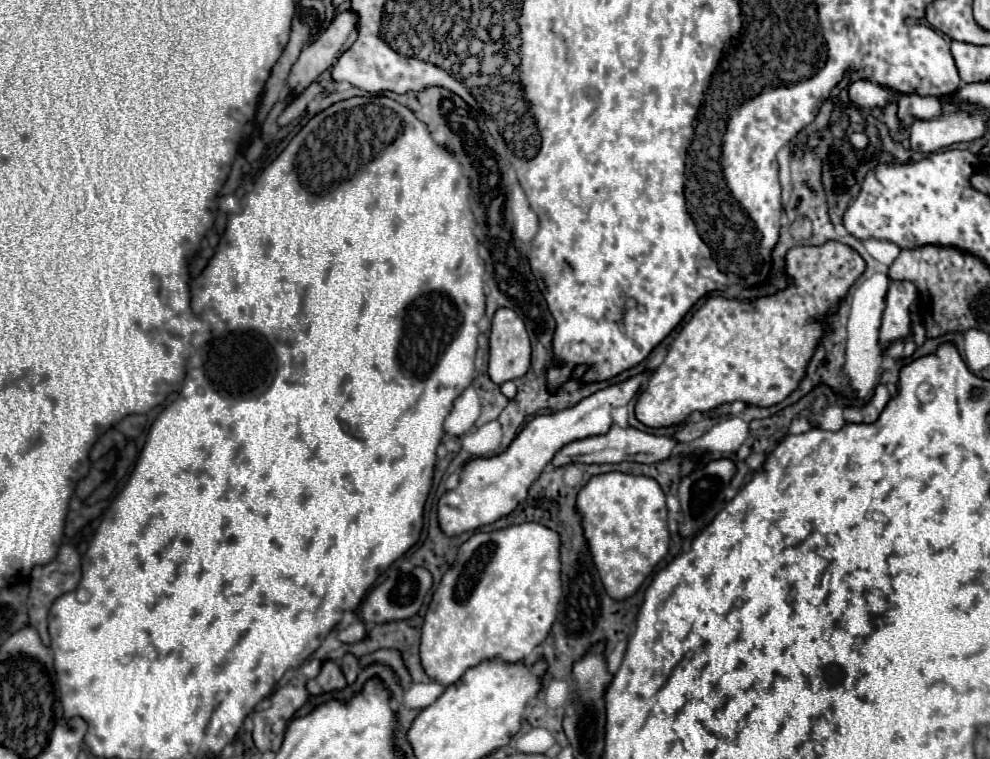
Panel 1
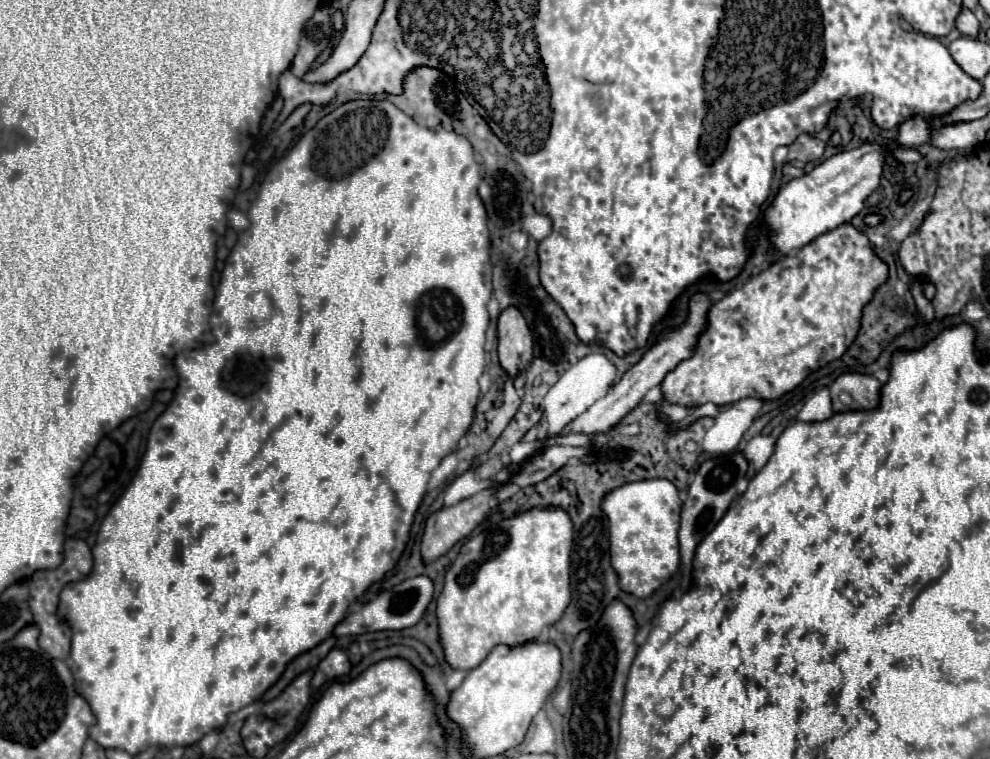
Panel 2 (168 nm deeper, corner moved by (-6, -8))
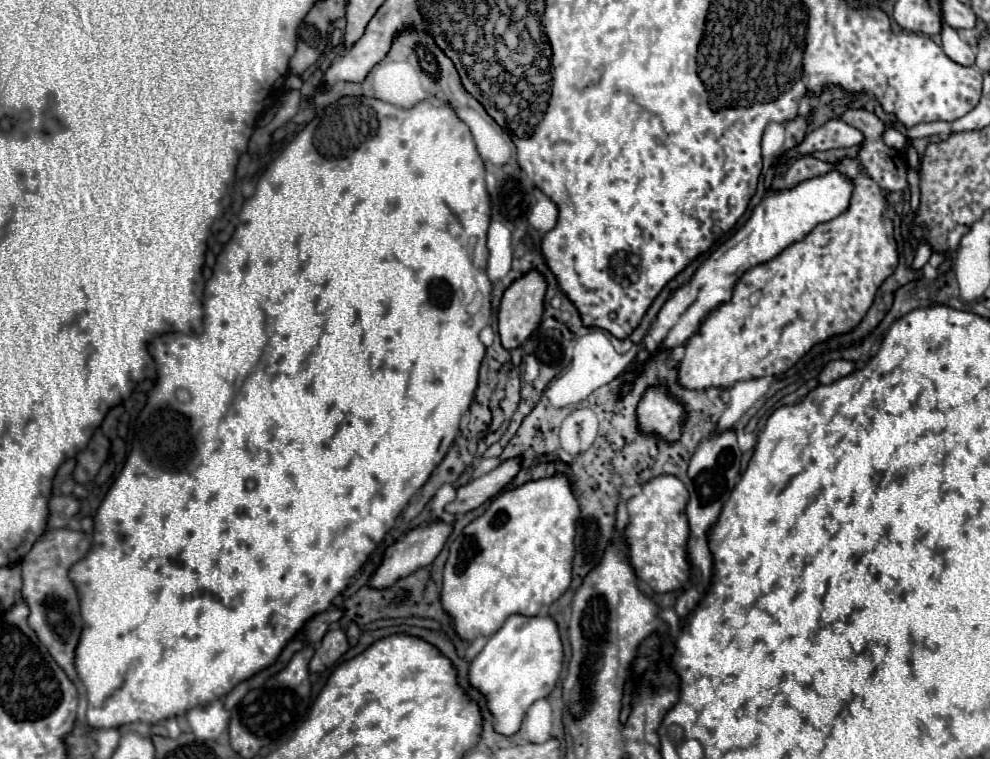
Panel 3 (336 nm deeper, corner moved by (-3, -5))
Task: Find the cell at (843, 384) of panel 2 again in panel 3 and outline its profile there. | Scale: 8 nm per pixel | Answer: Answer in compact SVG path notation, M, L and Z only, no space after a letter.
M835 360L835 362L829 362L821 374L819 374L819 382L821 384L833 384L835 380L839 378L845 378L849 374L855 372L855 364L853 362L847 362L847 360Z

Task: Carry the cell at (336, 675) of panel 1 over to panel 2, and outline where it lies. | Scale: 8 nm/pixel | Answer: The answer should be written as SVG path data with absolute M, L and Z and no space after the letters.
M332 649L316 667L316 673L312 677L312 685L320 687L326 681L332 681L340 675L346 675L350 671L350 659L342 649Z

